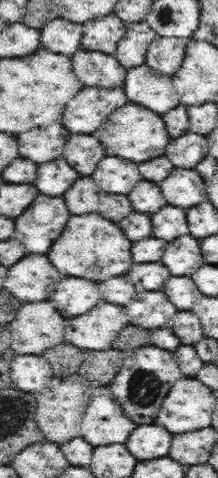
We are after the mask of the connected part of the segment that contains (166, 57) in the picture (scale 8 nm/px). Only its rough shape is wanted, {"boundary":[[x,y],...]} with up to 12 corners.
{"boundary":[[157,35],[146,63],[173,76],[183,62],[188,38]]}

